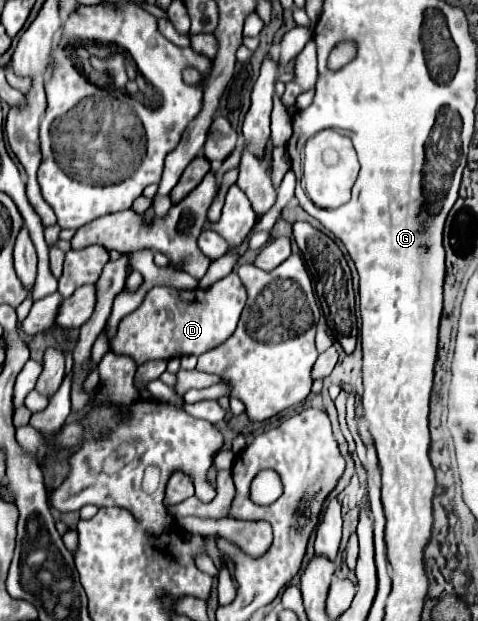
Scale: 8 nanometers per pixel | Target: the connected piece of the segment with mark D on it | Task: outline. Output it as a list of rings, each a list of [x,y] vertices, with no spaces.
[[[229,273],[209,289],[181,291],[165,285],[155,285],[147,291],[143,303],[125,315],[117,327],[109,347],[117,355],[129,355],[137,365],[151,359],[173,359],[183,355],[201,355],[221,345],[237,327],[247,293],[237,273]]]

